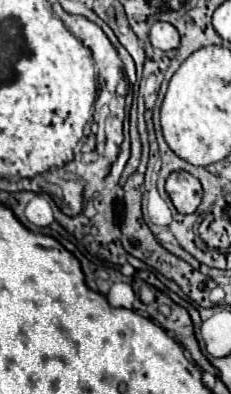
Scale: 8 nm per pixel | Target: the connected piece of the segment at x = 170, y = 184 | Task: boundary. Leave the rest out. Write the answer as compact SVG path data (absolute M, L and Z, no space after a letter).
M172 172L166 180L166 192L178 214L192 214L202 200L200 182L188 172Z

